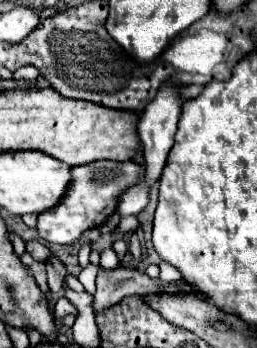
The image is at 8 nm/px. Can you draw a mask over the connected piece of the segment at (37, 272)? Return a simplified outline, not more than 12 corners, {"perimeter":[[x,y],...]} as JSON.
{"perimeter":[[27,252],[21,256],[23,266],[33,274],[39,290],[49,292],[45,264],[35,262]]}

